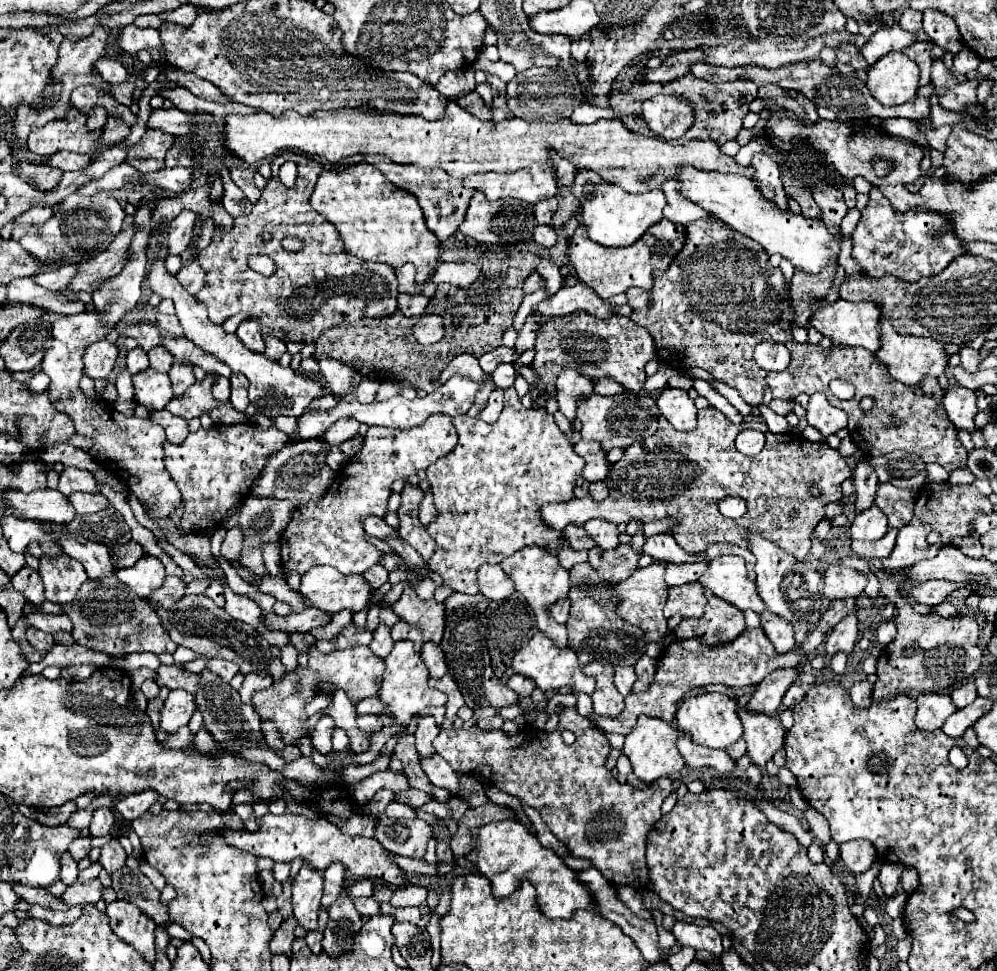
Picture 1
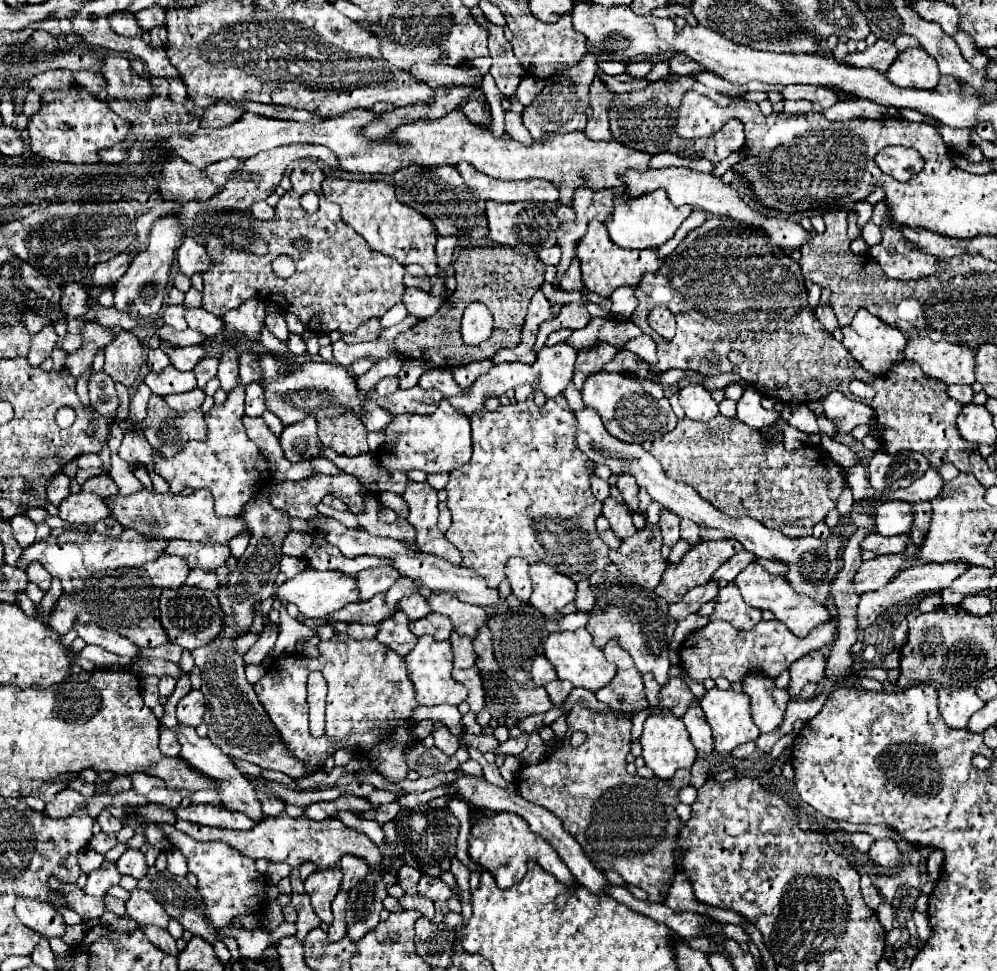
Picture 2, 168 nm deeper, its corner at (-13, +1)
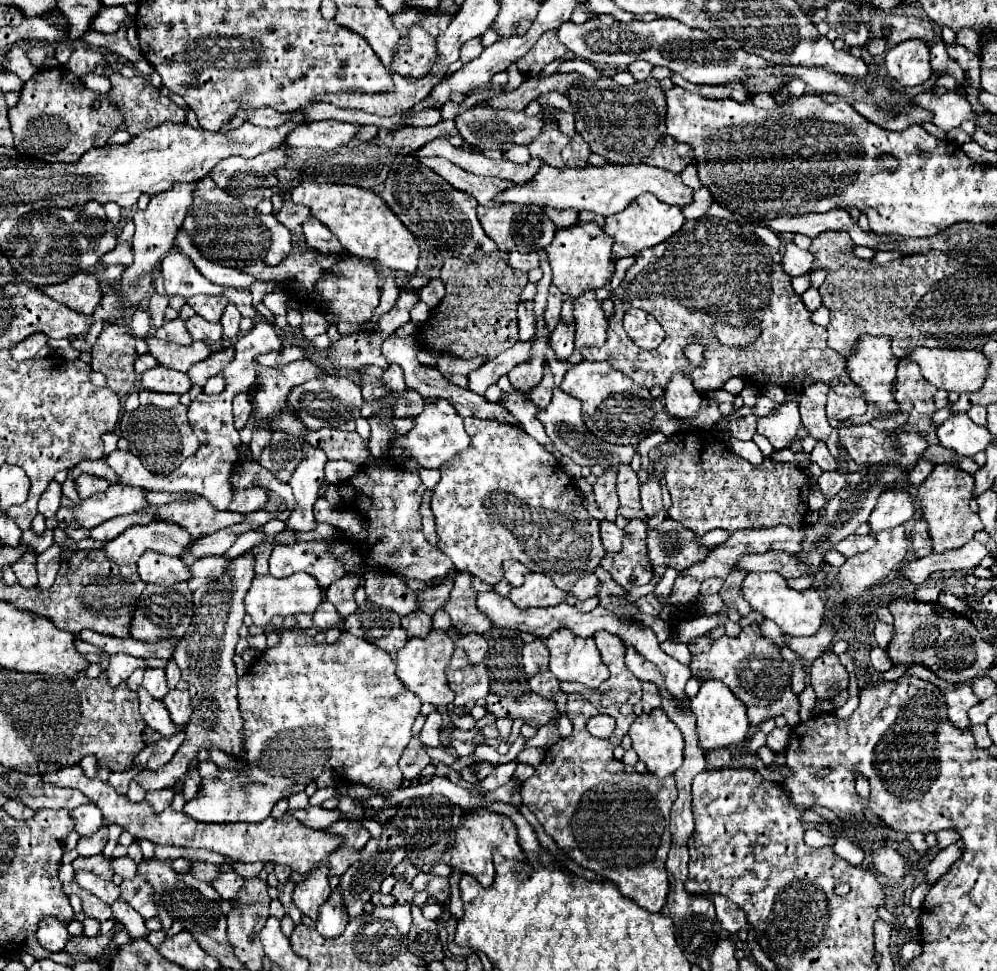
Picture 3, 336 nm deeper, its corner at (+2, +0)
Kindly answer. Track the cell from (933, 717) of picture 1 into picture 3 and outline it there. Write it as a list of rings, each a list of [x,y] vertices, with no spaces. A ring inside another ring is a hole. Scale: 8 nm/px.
[[[962,685],[954,691],[946,691],[946,703],[948,703],[948,717],[950,721],[964,729],[964,727],[970,727],[968,723],[968,711],[970,707],[974,707],[976,703],[980,703],[980,699],[974,695],[972,687],[970,685]]]

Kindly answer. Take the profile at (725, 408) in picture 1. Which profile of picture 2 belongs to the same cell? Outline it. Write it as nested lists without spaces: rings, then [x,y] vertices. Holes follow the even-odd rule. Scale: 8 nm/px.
[[[747,388],[743,396],[737,400],[737,418],[751,428],[763,428],[775,424],[781,418],[781,402],[773,410],[763,410],[761,394],[755,388]]]

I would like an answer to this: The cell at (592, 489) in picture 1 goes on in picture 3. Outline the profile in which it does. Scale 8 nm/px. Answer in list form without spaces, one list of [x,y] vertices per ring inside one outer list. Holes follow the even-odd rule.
[[[624,465],[618,469],[616,487],[620,495],[618,513],[626,519],[646,519],[640,507],[640,481],[636,471],[630,465]]]

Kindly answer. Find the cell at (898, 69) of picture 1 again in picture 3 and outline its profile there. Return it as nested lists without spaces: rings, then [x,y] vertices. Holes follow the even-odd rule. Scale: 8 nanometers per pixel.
[[[918,39],[902,41],[884,55],[884,69],[902,85],[924,85],[930,75],[930,47]]]

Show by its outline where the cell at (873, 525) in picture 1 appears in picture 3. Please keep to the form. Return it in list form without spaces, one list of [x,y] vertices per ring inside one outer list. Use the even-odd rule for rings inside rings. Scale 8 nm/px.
[[[904,489],[884,491],[884,495],[880,495],[878,505],[874,507],[868,523],[870,523],[872,531],[894,529],[894,527],[910,521],[914,511],[916,511],[916,505],[908,491],[904,491]]]

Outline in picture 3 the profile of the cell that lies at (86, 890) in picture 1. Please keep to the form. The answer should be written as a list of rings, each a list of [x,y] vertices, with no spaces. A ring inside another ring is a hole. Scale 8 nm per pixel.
[[[96,855],[96,857],[78,857],[72,861],[74,869],[88,869],[96,875],[100,875],[102,879],[112,879],[114,871],[110,867],[110,859],[106,859],[104,855]]]

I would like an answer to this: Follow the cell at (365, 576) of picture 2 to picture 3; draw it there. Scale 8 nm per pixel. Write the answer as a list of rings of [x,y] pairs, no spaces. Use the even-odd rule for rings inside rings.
[[[344,575],[342,579],[334,581],[334,583],[328,587],[328,591],[326,591],[326,601],[330,601],[342,617],[346,617],[346,615],[354,613],[356,607],[358,607],[356,601],[354,601],[354,591],[356,591],[356,587],[358,587],[358,577],[354,577],[354,575]]]

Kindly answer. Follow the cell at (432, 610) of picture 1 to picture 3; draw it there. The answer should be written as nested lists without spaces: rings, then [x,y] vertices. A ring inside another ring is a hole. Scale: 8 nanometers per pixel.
[[[458,573],[454,589],[450,593],[450,601],[444,605],[444,611],[452,617],[452,629],[466,633],[486,633],[492,629],[492,621],[476,607],[476,591],[472,589],[472,575]]]

